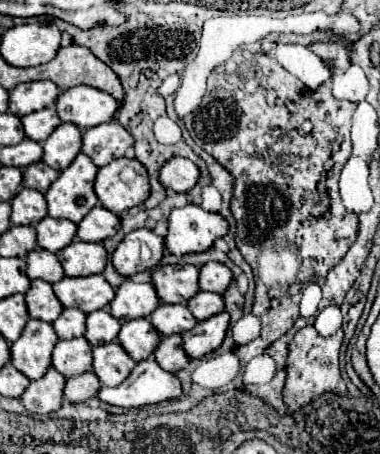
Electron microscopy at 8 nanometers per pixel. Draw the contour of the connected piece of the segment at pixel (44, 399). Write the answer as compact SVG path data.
M50 367L44 377L30 381L30 385L26 387L20 399L30 413L48 415L62 405L64 383L66 383L66 377L62 377L54 367Z

